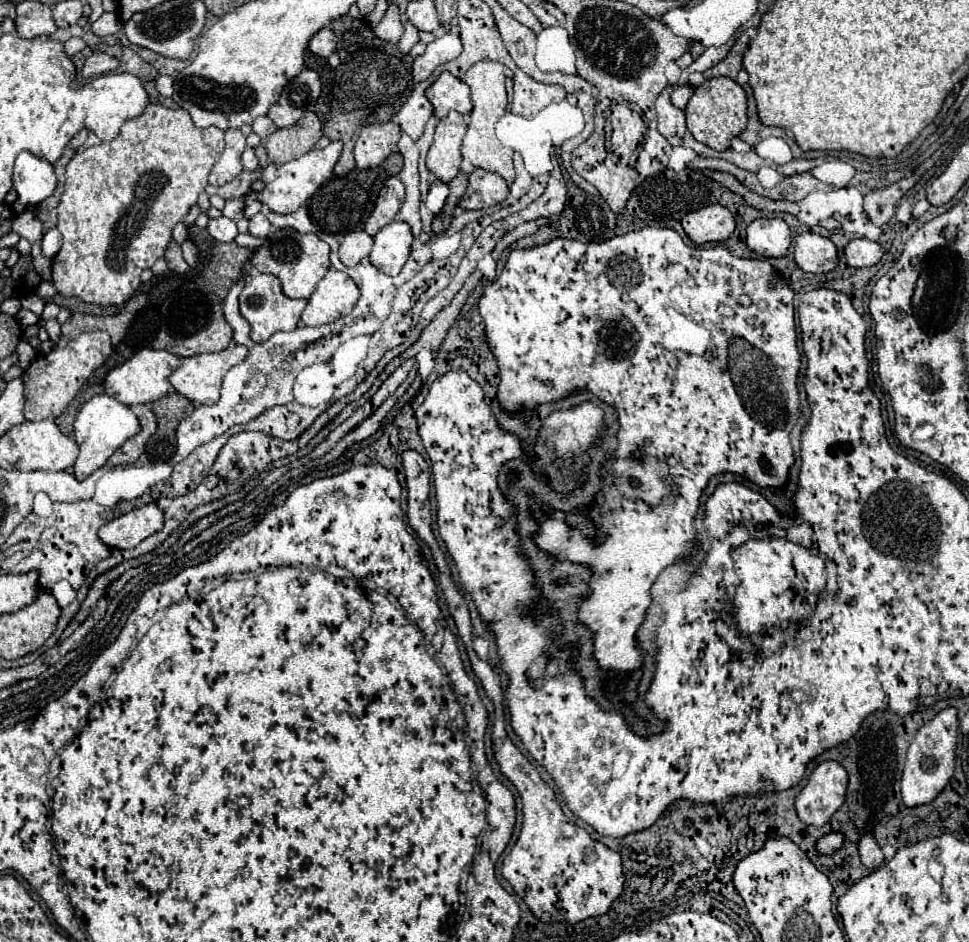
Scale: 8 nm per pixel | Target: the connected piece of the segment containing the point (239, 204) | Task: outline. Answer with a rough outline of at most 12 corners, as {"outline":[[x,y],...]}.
{"outline":[[244,198],[226,202],[222,214],[236,220],[234,216],[242,212]]}

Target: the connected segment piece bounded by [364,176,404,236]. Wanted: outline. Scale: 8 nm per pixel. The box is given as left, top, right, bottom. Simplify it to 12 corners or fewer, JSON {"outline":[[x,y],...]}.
{"outline":[[392,176],[382,186],[364,230],[374,236],[390,224],[404,200],[404,184]]}

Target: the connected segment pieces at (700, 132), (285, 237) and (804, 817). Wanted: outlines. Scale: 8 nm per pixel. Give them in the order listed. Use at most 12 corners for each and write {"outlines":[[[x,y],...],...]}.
{"outlines":[[[726,76],[686,104],[692,136],[714,148],[746,128],[746,94]],[[276,230],[252,254],[288,298],[310,298],[330,266],[316,234]],[[822,760],[796,798],[800,820],[824,826],[844,804],[848,774]]]}

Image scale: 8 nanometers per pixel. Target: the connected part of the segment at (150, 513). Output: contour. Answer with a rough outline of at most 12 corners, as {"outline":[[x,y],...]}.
{"outline":[[146,504],[98,530],[108,548],[136,548],[162,528],[162,510]]}

